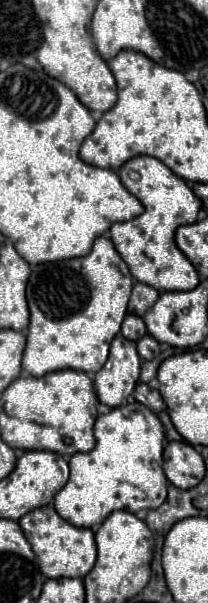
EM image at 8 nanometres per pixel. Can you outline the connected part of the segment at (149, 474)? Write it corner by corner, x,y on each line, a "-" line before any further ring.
133,401
123,407
111,409
107,415
99,415
95,421
95,449
89,453
77,453
69,459
71,477
67,485
55,495
55,511
75,527
101,525
109,513
123,509
137,513
139,509
155,509
167,499
167,477
163,473
163,425
151,409

